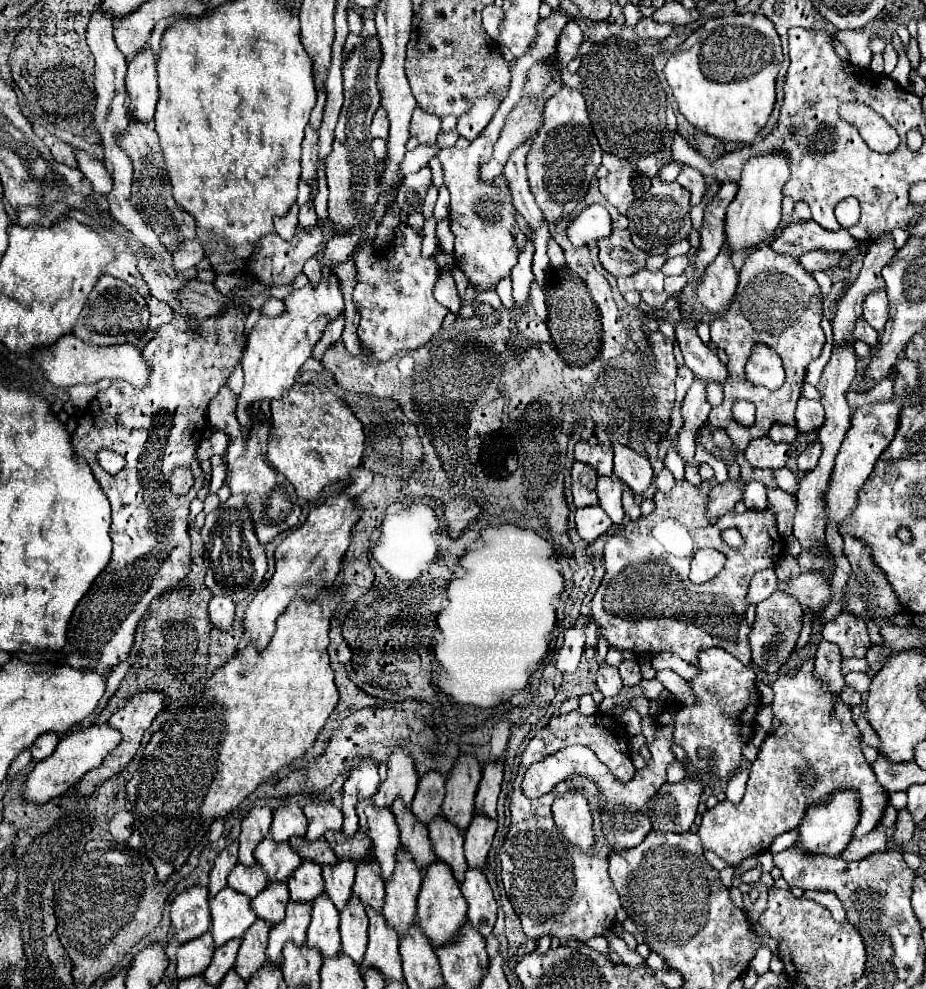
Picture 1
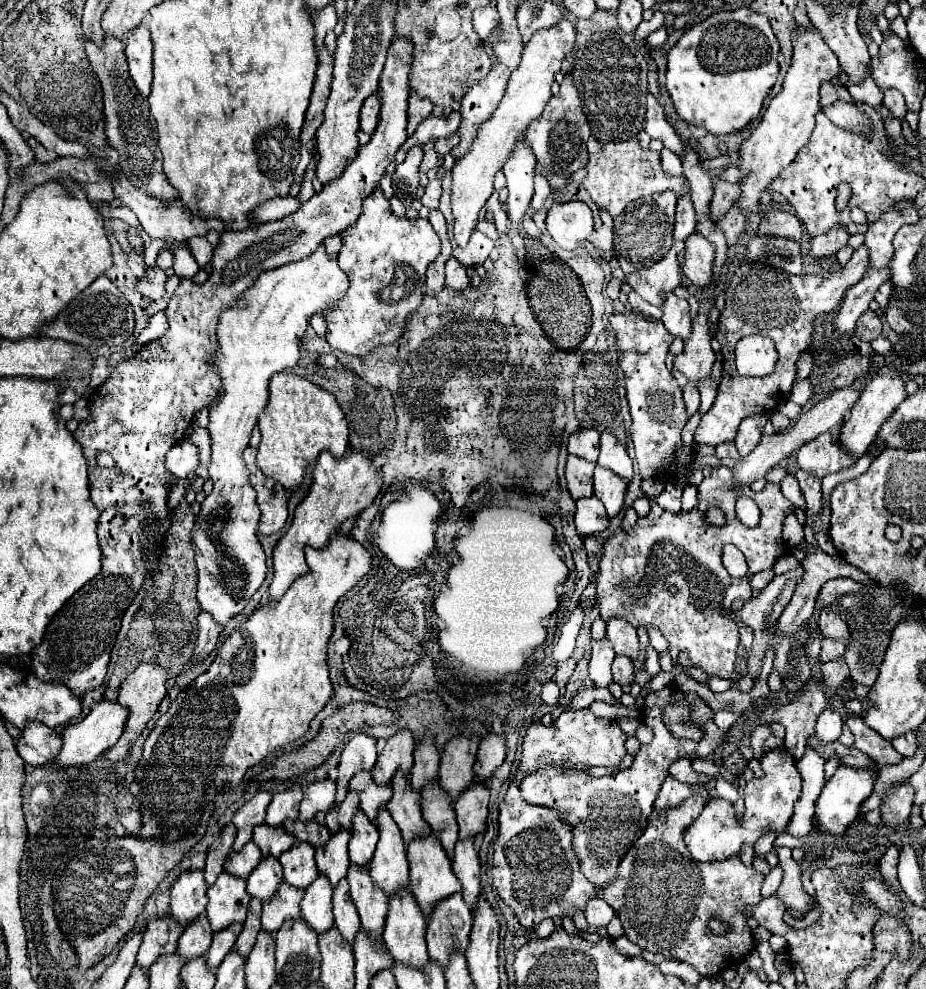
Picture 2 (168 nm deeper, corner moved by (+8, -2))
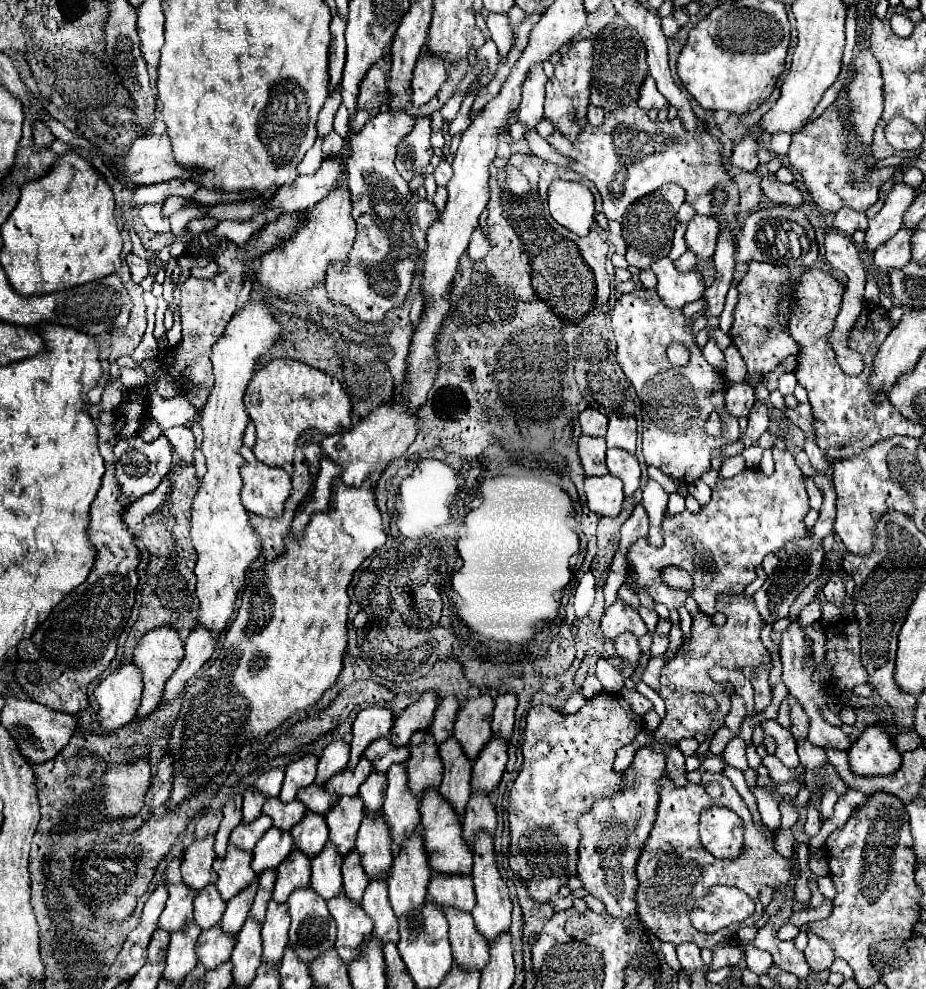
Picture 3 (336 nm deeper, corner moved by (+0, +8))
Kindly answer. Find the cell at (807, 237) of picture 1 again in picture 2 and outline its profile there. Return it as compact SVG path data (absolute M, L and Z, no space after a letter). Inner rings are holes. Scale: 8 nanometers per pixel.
M769 209L761 219L759 235L783 237L783 239L791 239L791 241L799 243L803 237L803 227L793 213L785 211L785 209Z

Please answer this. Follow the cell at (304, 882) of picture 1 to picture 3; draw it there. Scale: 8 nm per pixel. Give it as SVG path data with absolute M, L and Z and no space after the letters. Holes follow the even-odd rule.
M307 811L305 817L291 829L291 835L299 849L303 849L309 857L315 857L329 839L329 827L323 815Z

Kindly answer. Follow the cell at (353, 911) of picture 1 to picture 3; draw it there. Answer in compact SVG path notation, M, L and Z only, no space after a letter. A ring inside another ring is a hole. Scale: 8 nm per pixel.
M357 849L349 851L349 855L345 855L341 869L343 869L343 891L345 891L345 895L351 901L359 903L363 899L365 887L369 885L369 875L361 867L361 855Z

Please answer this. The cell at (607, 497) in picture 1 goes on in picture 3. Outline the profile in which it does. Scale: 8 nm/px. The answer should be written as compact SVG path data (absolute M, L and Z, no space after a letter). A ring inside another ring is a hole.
M607 449L607 467L609 473L617 475L625 485L625 495L633 495L639 487L641 467L637 463L637 457L627 453L625 449Z

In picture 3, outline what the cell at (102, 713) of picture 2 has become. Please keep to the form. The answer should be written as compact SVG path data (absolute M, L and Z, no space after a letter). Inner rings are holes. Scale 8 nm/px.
M133 663L121 665L117 671L101 679L95 687L95 699L99 701L99 723L103 731L111 733L137 717L143 681L141 671Z

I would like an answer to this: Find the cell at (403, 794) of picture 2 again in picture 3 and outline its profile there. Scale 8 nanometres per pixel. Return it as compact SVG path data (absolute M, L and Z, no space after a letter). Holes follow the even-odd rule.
M423 729L413 733L411 757L407 761L409 787L415 795L421 795L427 787L439 787L443 779L443 761L439 757L439 747L433 735Z

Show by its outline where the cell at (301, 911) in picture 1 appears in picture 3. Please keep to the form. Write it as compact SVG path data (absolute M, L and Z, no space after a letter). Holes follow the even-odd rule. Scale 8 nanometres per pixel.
M293 847L289 857L277 867L277 883L273 899L277 903L285 903L287 897L297 887L309 887L309 879L311 879L311 857L305 855L299 847Z

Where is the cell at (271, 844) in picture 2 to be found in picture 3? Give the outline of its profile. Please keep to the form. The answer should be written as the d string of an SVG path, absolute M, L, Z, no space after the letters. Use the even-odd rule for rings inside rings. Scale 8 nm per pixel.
M269 797L263 805L263 813L273 819L275 827L281 827L281 831L289 831L299 819L303 819L307 807L295 799L291 803L283 803L279 797Z

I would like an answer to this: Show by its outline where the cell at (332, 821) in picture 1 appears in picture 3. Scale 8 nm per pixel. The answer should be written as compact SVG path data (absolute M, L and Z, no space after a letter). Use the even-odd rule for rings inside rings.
M333 739L321 753L317 765L317 783L325 783L331 775L345 769L349 761L349 743L345 739Z

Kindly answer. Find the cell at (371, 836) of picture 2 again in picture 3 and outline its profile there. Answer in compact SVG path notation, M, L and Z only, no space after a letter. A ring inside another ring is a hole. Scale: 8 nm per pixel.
M371 771L371 775L361 783L359 795L367 811L381 811L381 803L385 799L385 787L387 787L387 775L377 771Z

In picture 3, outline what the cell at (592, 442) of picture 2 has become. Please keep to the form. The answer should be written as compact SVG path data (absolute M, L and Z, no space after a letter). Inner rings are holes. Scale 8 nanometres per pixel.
M587 407L585 411L579 413L579 423L585 435L591 437L605 437L607 431L607 415L595 411L593 407Z

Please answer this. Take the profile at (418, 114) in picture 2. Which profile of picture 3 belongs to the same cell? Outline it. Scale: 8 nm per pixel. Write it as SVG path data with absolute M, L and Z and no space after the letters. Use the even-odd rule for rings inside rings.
M425 49L417 59L413 79L411 79L411 101L413 101L413 105L421 107L431 97L435 97L435 93L439 91L439 87L443 85L445 79L447 79L445 59L439 55L433 55Z

